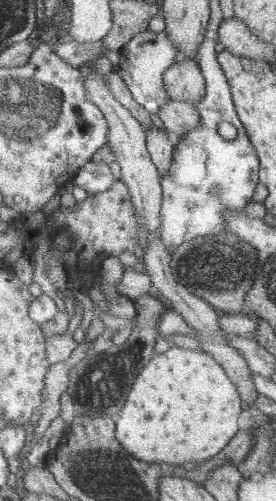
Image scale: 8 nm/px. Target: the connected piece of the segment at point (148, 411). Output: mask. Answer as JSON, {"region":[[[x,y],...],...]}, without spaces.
{"region":[[[174,346],[157,354],[135,380],[123,410],[115,419],[115,437],[129,454],[149,463],[171,463],[191,467],[221,453],[237,435],[243,411],[241,393],[223,366],[210,354]]]}

